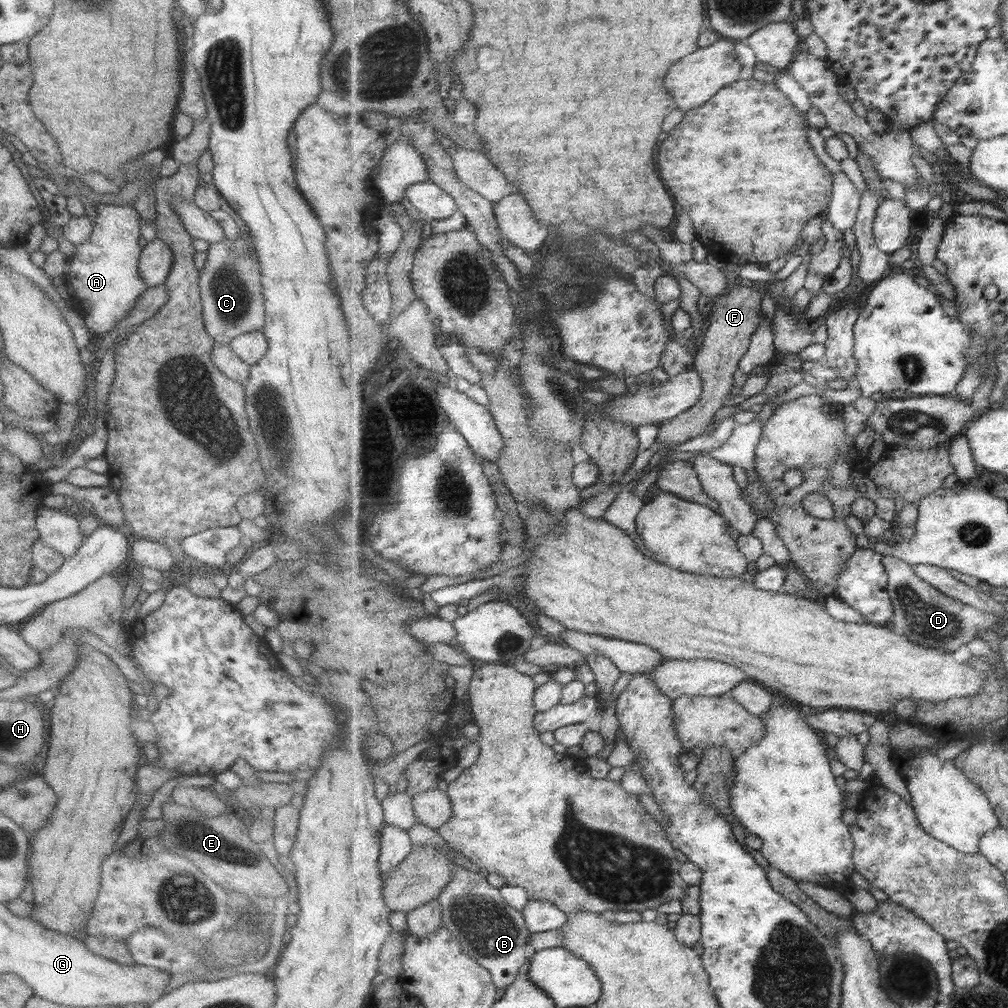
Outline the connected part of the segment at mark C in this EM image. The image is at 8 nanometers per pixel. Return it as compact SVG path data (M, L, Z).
M237 234L231 242L226 237L219 242L209 243L205 250L205 266L198 271L198 288L202 321L206 333L215 344L227 345L235 337L255 330L263 330L265 308L261 295L259 262L255 255L253 236Z

